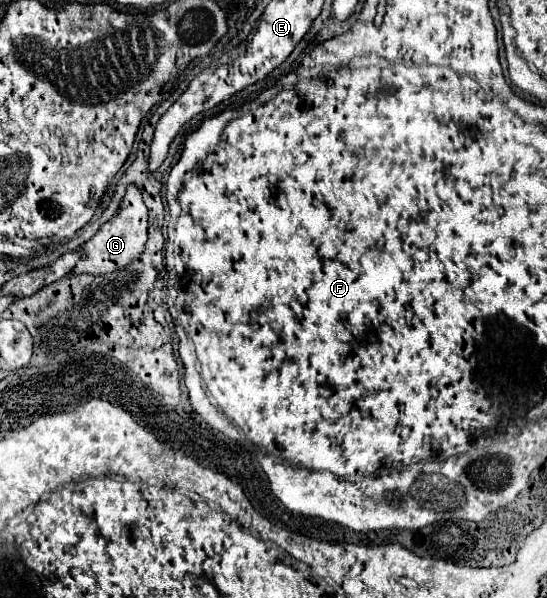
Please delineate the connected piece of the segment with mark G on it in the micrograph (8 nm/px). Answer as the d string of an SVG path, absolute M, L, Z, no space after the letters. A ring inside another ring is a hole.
M129 185L127 193L121 201L119 213L109 219L87 243L79 247L79 251L83 251L83 257L79 259L79 263L75 265L75 271L71 271L69 277L75 275L109 275L115 271L121 271L123 267L127 267L133 259L139 259L139 255L143 255L143 247L147 241L147 207L141 199L141 193L137 187Z

